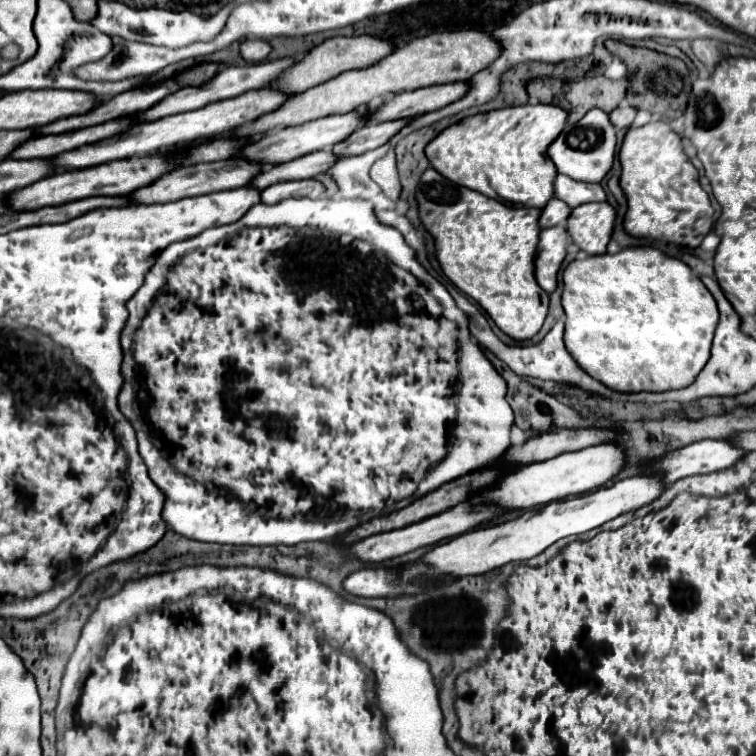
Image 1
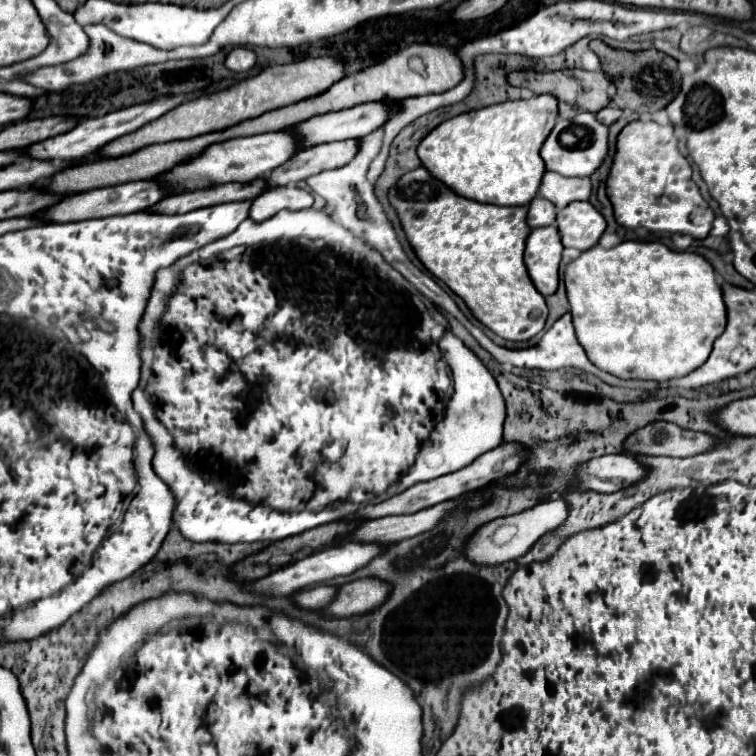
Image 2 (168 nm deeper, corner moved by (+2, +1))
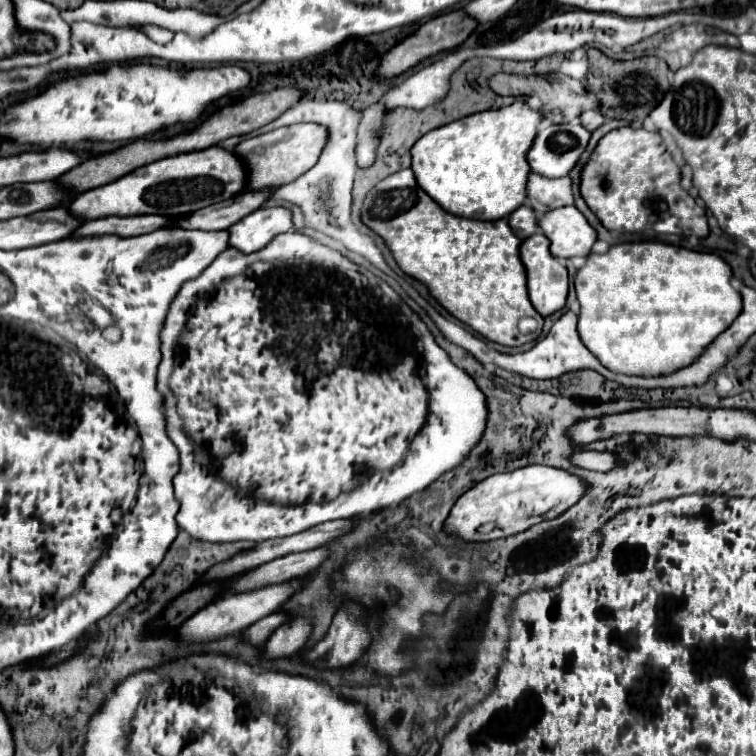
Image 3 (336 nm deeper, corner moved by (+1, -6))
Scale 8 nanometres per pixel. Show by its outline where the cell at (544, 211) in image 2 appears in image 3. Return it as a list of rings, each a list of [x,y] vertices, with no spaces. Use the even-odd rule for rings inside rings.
[[[521,205],[517,207],[511,215],[509,215],[509,227],[513,229],[513,233],[523,241],[527,237],[531,237],[533,233],[539,231],[539,225],[537,225],[537,215],[531,211],[529,205]]]

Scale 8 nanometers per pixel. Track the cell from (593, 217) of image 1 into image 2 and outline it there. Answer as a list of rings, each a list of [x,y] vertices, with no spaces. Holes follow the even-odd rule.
[[[572,202],[558,210],[556,226],[566,248],[590,250],[604,234],[606,220],[590,202]]]

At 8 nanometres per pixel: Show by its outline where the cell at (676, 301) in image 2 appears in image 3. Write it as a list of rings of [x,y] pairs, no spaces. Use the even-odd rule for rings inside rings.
[[[635,241],[635,243],[619,243],[609,247],[607,253],[599,255],[599,253],[591,253],[587,257],[587,263],[577,271],[575,275],[575,291],[577,291],[577,299],[581,303],[581,311],[579,311],[579,337],[585,343],[585,347],[597,355],[597,359],[609,367],[611,371],[617,373],[627,373],[627,375],[665,375],[671,371],[677,371],[681,367],[691,365],[701,351],[721,333],[725,331],[741,313],[741,293],[737,289],[731,287],[731,267],[729,263],[725,263],[725,259],[721,259],[719,255],[711,251],[693,251],[693,249],[685,249],[685,247],[675,247],[675,245],[667,245],[667,243],[659,243],[659,241]]]

